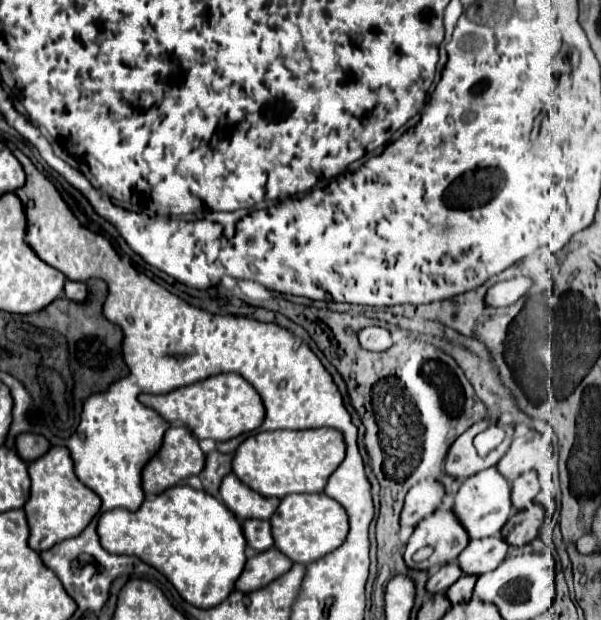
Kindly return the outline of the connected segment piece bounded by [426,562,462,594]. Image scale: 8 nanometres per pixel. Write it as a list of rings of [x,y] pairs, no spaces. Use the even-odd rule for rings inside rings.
[[[458,562],[456,564],[444,564],[440,566],[438,570],[432,572],[430,580],[428,580],[428,592],[446,592],[458,578],[462,576],[462,570],[458,568]]]

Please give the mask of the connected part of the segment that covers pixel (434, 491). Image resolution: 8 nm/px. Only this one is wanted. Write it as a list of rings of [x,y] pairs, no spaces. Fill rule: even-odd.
[[[436,478],[418,482],[408,494],[404,502],[404,510],[400,516],[402,526],[416,526],[422,518],[436,512],[442,504],[442,496],[446,494],[444,484]]]

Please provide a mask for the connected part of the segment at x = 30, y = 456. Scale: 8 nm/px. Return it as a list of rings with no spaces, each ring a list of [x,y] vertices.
[[[26,432],[26,434],[20,434],[20,436],[18,436],[16,448],[18,448],[20,456],[22,456],[26,462],[34,462],[34,460],[38,460],[40,456],[44,456],[44,454],[50,450],[50,442],[48,442],[42,434]]]

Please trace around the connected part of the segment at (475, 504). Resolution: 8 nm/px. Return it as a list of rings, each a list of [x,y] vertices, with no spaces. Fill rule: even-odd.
[[[496,466],[486,468],[474,476],[470,476],[462,488],[456,494],[452,510],[456,512],[462,526],[468,530],[470,538],[486,538],[494,532],[500,532],[500,528],[506,524],[508,516],[512,514],[512,502],[510,502],[510,482],[498,472]]]

